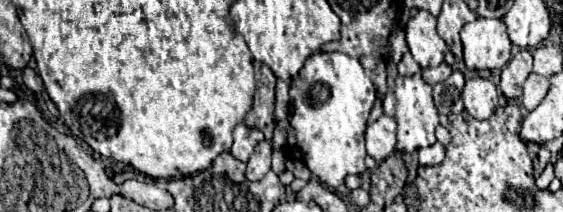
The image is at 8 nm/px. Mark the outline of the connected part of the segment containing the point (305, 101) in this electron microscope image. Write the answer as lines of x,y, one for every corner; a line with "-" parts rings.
342,52
312,54
290,84
290,98
294,104
294,112
290,114
292,134
288,140
290,152
284,154
290,160
300,158
328,188
342,186
348,174
364,174
364,130
376,90
360,62

